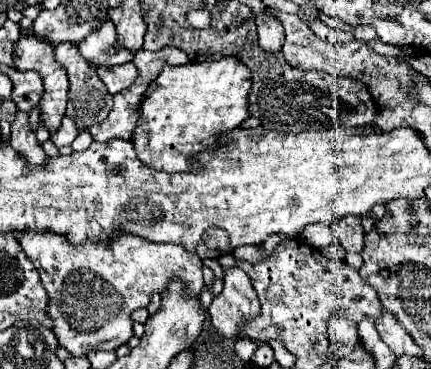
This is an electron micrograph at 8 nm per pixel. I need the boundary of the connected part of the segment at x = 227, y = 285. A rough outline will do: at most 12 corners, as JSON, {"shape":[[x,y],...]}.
{"shape":[[225,268],[223,292],[207,312],[223,338],[239,336],[243,316],[259,314],[243,270]]}

